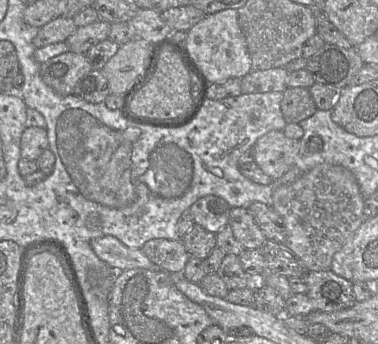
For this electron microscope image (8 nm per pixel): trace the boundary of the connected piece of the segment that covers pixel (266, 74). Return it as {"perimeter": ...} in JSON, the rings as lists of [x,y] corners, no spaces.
{"perimeter":[[[284,67],[250,71],[241,78],[242,94],[283,92],[289,72]]]}

